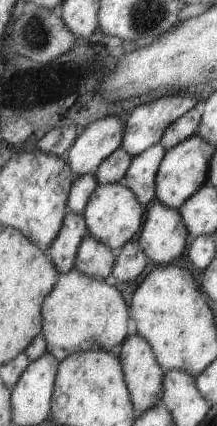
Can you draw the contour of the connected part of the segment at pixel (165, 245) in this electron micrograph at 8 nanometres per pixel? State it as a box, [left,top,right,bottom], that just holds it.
[137,202,189,265]

